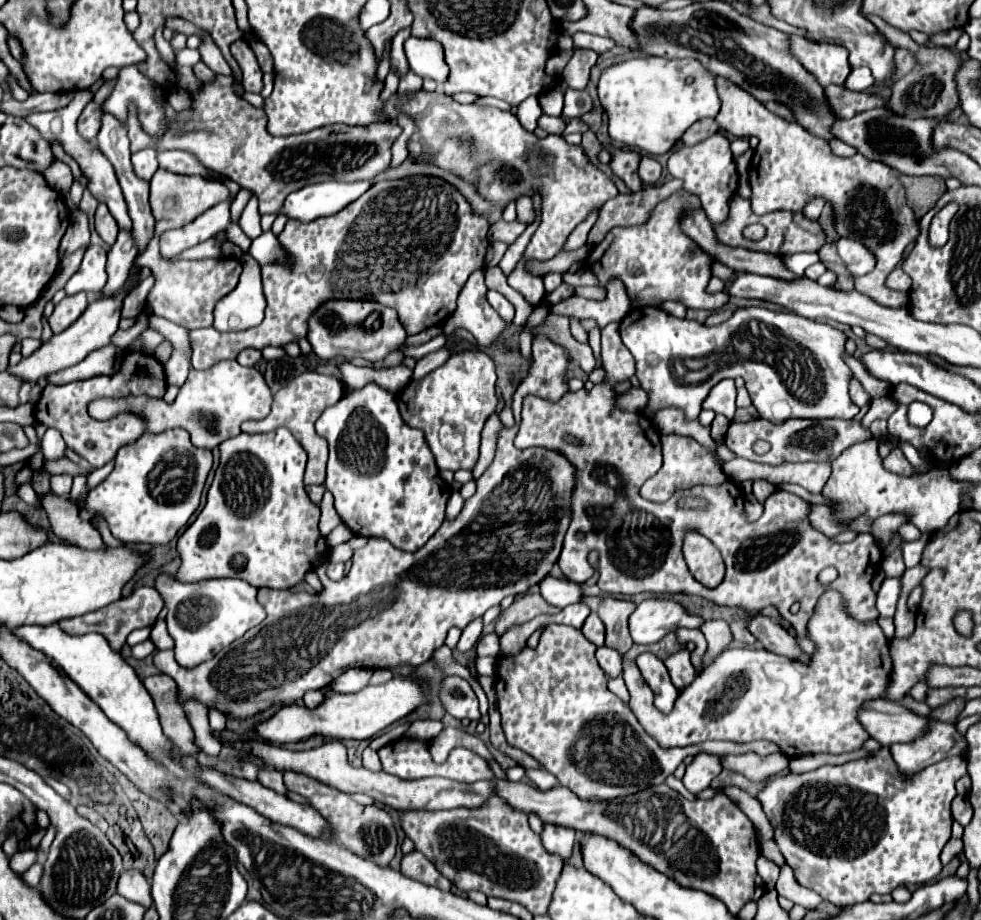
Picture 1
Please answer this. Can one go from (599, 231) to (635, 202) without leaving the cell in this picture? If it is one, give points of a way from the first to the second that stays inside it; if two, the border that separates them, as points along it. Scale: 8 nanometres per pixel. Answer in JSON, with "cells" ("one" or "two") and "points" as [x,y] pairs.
{"cells":"one","points":[[619,214]]}

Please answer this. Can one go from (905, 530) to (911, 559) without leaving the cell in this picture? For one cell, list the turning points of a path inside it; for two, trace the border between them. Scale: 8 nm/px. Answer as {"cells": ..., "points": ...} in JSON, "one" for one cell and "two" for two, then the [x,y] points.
{"cells":"two","points":[[902,542],[918,541],[922,537],[922,534]]}

